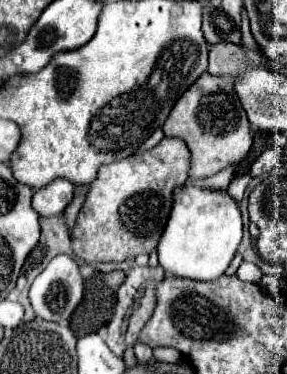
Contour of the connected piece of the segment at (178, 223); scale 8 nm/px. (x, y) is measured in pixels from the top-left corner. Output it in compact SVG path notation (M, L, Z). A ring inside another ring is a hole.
M191 183L175 193L175 203L157 247L159 265L165 269L167 277L197 281L219 279L233 261L243 235L241 211L237 203L225 191L199 189Z

